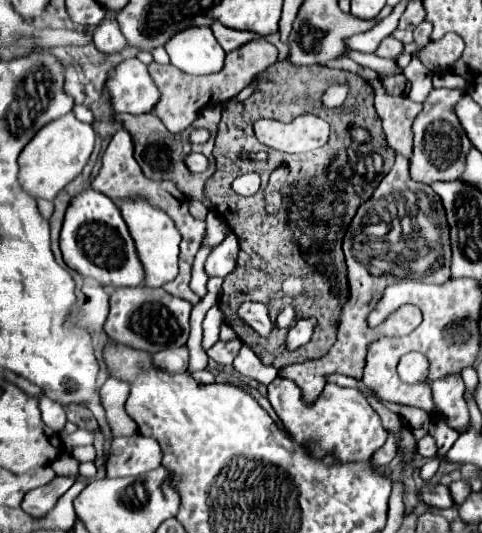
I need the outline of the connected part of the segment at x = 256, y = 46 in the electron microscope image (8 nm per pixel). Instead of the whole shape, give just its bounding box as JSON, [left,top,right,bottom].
[147,38,277,132]

